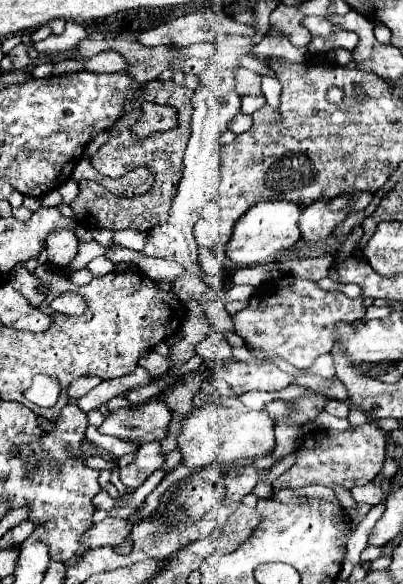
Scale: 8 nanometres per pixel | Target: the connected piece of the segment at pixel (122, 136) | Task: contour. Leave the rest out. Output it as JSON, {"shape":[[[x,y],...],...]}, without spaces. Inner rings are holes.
{"shape":[[[150,81],[148,83],[148,95],[142,95],[134,101],[126,103],[126,111],[122,113],[117,121],[122,117],[126,117],[132,111],[141,110],[141,104],[148,99],[156,105],[168,105],[174,107],[178,113],[178,127],[168,129],[168,131],[160,131],[160,133],[152,133],[150,137],[144,139],[136,139],[127,129],[120,129],[116,131],[113,127],[106,129],[112,132],[114,137],[110,137],[92,157],[92,165],[96,169],[100,169],[100,173],[108,173],[108,175],[122,175],[132,171],[138,165],[144,165],[152,171],[154,175],[154,189],[152,193],[144,195],[144,197],[120,197],[116,199],[116,195],[102,191],[98,183],[86,181],[80,183],[80,195],[72,201],[72,211],[76,215],[76,219],[86,225],[88,229],[138,229],[138,231],[150,231],[152,227],[166,223],[168,215],[170,215],[170,207],[172,201],[178,193],[178,183],[182,179],[182,157],[184,157],[184,149],[186,143],[190,139],[190,121],[192,121],[192,97],[194,91],[176,85],[174,81]],[[92,193],[92,195],[90,195]]]}

